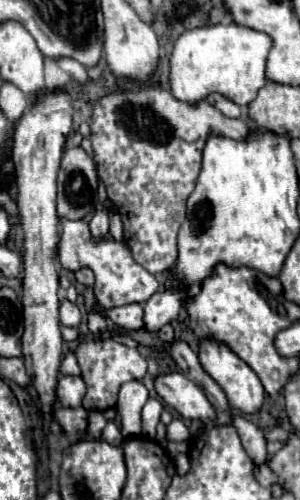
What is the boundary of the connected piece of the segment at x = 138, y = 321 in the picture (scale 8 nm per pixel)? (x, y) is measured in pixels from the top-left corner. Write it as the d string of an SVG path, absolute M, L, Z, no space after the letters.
M128 303L122 307L112 307L110 311L102 311L100 305L94 305L100 313L108 315L112 321L120 323L120 327L128 331L140 331L144 327L144 307L140 303Z

